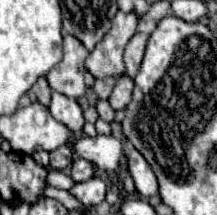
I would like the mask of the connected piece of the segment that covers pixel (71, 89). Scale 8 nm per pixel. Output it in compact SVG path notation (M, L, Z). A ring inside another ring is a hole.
M63 33L63 59L47 73L47 83L53 91L63 93L69 99L79 99L85 95L87 87L83 83L85 75L85 59L87 59L85 45L71 37L69 33Z

